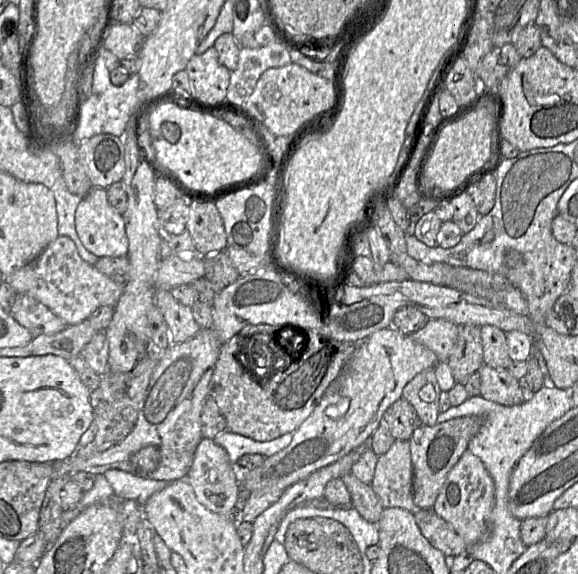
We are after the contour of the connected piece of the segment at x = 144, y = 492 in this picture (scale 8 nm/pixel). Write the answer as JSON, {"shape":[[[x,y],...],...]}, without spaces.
{"shape":[[[110,469],[103,474],[116,497],[135,500],[140,504],[144,504],[151,495],[161,491],[170,483],[163,480],[143,479],[118,469]]]}

